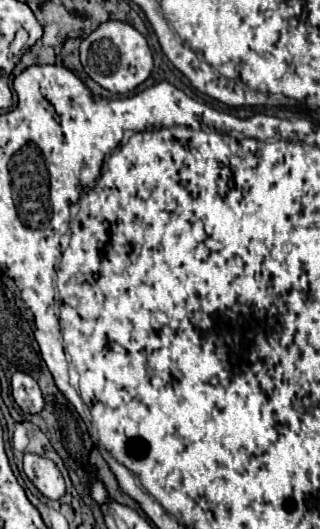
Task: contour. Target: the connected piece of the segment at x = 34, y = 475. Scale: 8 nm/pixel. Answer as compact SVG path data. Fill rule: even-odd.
M24 454L24 472L46 498L58 500L64 496L64 478L52 460L38 454Z

